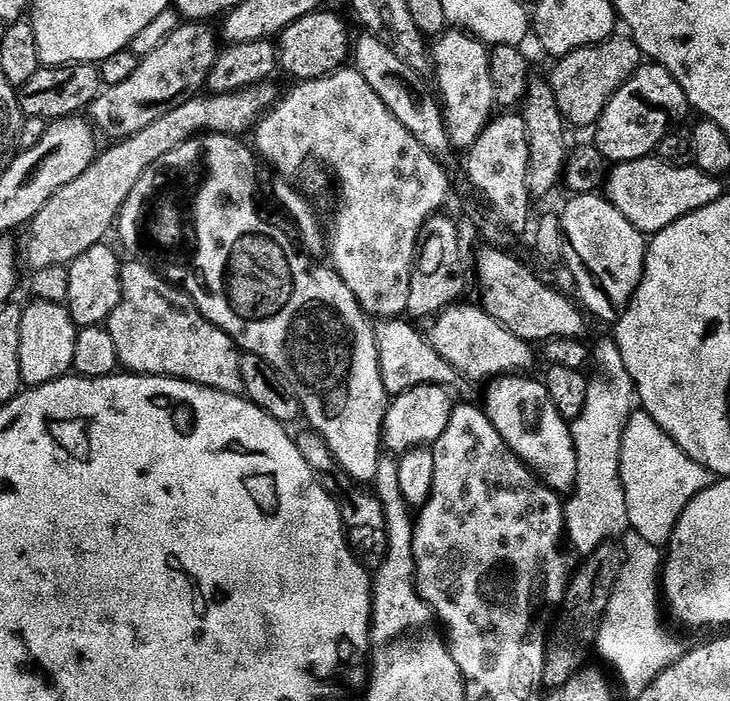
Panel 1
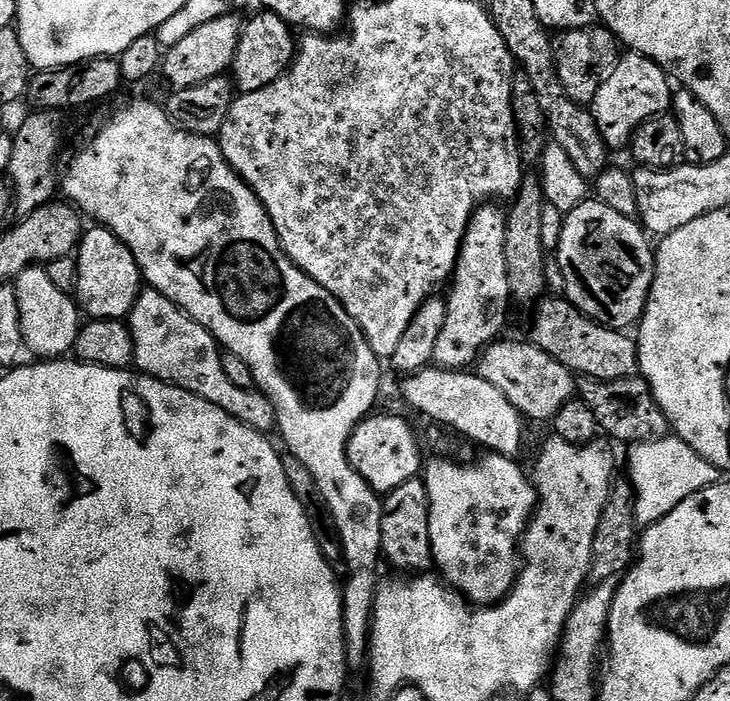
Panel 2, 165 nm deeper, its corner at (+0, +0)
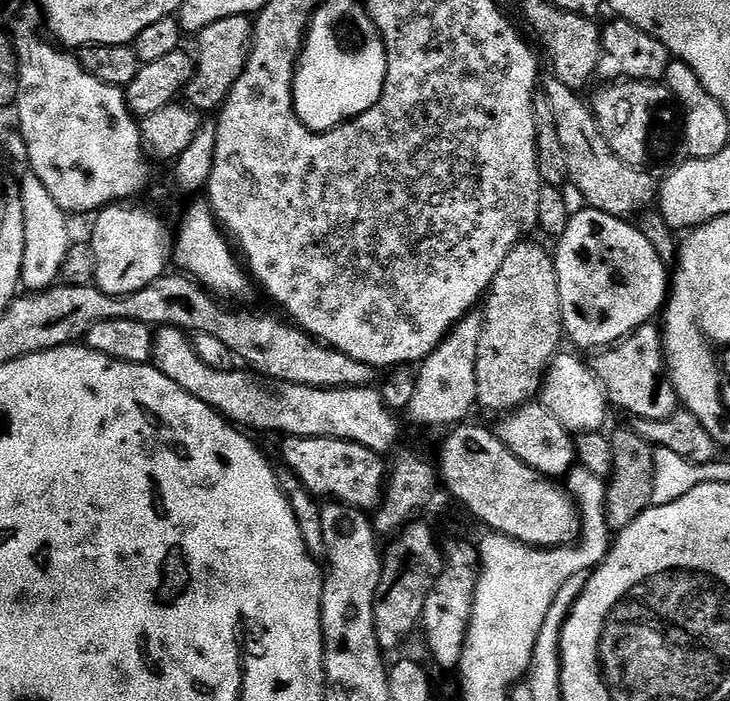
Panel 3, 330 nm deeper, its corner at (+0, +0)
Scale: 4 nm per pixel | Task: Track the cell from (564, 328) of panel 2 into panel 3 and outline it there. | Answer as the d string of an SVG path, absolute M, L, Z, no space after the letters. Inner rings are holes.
M655 323L643 324L631 336L625 336L619 344L603 349L597 356L600 357L591 361L590 367L613 409L621 408L636 420L665 420L677 412L678 397L666 371L662 332Z

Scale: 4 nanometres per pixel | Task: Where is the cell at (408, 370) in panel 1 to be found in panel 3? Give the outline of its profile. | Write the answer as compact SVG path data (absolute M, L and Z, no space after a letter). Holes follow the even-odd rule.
M529 402L499 417L500 425L495 425L497 438L526 466L538 470L538 474L549 478L564 478L572 471L576 464L576 446L573 433L567 432L560 425L558 418L550 414L543 404ZM560 476L560 477L556 477Z

